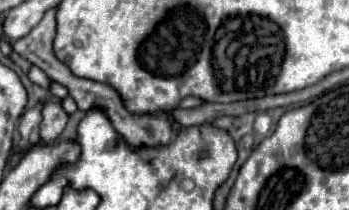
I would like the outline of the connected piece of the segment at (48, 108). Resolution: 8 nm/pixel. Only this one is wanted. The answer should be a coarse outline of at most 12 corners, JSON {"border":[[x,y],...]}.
{"border":[[45,103],[41,141],[63,133],[69,115],[59,103]]}

